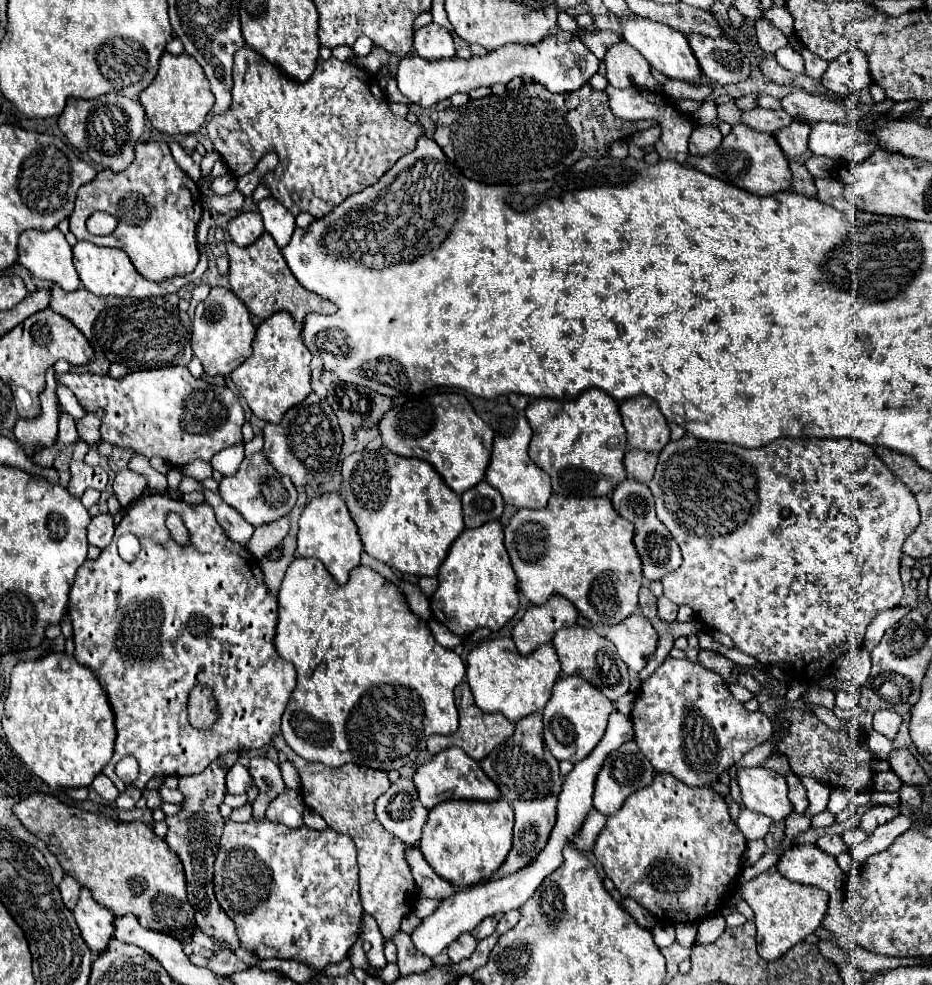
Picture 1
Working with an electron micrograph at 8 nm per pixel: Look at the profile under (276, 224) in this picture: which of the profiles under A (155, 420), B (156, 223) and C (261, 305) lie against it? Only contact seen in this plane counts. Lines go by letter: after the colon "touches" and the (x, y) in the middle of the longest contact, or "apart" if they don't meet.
A: apart
B: apart
C: touches (273, 239)

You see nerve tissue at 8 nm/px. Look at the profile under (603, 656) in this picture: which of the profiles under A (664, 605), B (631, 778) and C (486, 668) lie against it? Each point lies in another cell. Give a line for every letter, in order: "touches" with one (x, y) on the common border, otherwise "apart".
A: apart
B: apart
C: touches (557, 657)

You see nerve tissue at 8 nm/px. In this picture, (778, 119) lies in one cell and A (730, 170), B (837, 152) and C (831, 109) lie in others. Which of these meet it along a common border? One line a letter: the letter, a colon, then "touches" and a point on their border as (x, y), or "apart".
A: touches (755, 129)
B: apart
C: touches (787, 113)

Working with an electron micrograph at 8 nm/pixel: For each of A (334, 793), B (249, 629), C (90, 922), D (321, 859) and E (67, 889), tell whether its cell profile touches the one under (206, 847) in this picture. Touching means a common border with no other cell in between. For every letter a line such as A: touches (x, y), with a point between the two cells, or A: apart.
A: apart
B: touches (210, 764)
C: apart
D: touches (215, 893)
E: apart

